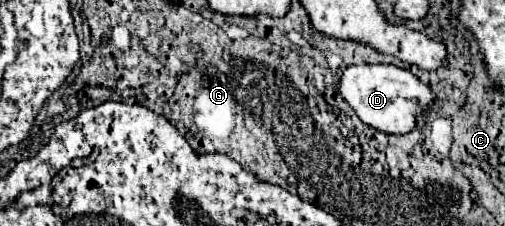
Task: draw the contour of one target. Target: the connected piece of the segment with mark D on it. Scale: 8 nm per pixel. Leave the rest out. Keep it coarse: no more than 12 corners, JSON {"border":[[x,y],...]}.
{"border":[[390,64],[344,68],[338,92],[364,124],[410,132],[434,92]]}

